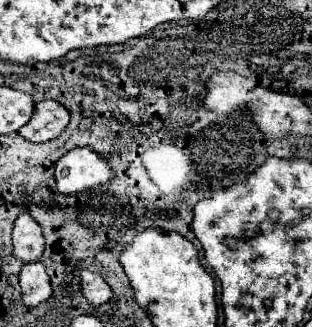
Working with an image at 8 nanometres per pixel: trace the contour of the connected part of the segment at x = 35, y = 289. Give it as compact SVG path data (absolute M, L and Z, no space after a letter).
M41 263L23 265L19 274L22 299L27 307L37 307L53 295L51 279Z

